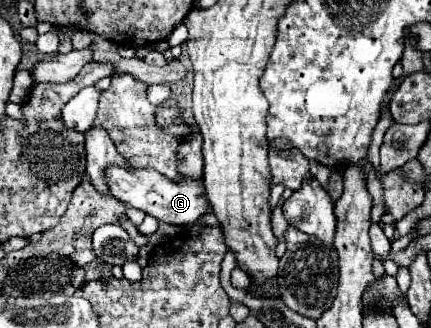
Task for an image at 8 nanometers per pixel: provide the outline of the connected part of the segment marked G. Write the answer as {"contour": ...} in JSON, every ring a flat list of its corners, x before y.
{"contour":[[110,166,110,170,106,170,106,184,110,186,110,194,114,198,166,224,174,224,174,226,192,224,208,210,208,200,204,194,202,180,194,180,190,176,182,176,180,180,170,180,164,174,158,174,156,170,150,168,122,170,122,166]]}

